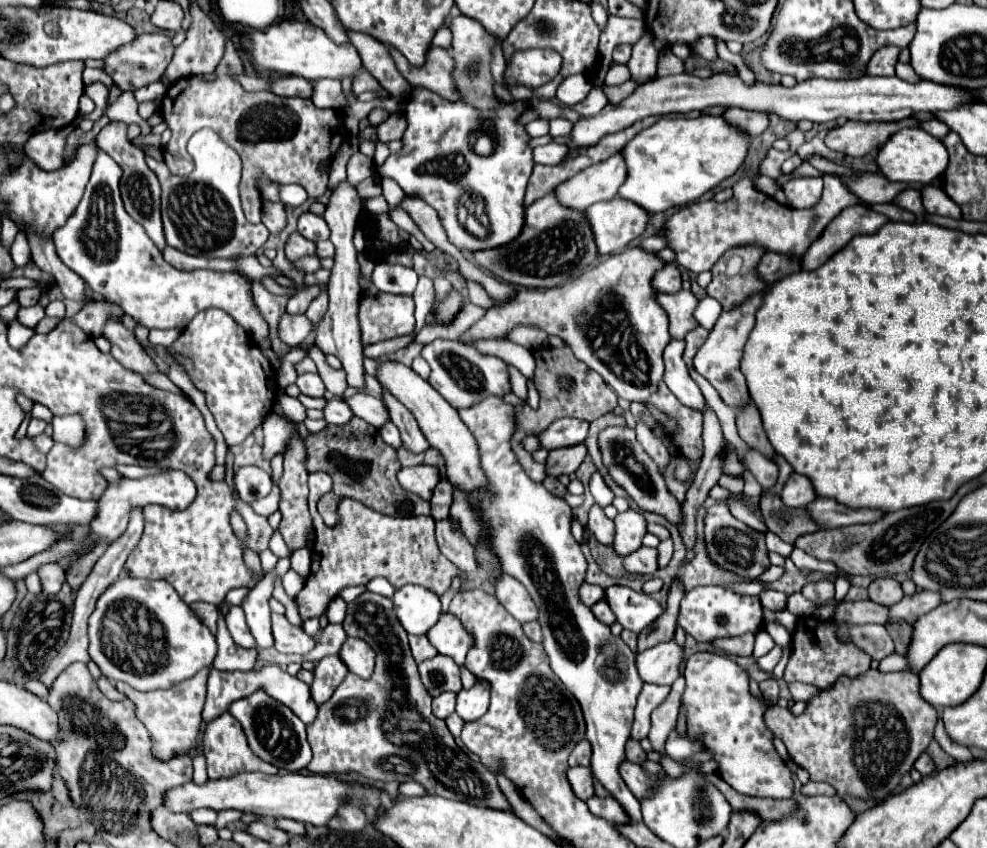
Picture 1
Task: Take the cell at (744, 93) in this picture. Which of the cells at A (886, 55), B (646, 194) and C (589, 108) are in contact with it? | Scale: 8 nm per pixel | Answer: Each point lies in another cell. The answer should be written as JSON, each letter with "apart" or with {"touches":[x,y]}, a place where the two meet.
{"A":{"touches":[880,75]},"B":{"touches":[672,115]},"C":{"touches":[597,113]}}

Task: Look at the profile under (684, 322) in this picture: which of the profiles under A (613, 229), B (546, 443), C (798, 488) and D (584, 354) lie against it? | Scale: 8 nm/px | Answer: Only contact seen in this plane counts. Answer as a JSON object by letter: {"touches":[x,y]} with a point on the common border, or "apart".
{"A":"apart","B":"apart","C":"apart","D":{"touches":[664,313]}}

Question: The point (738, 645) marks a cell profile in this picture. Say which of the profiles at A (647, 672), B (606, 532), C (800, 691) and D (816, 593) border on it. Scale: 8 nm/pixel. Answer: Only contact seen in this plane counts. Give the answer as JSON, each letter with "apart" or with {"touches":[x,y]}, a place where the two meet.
{"A":"apart","B":"apart","C":"apart","D":"apart"}

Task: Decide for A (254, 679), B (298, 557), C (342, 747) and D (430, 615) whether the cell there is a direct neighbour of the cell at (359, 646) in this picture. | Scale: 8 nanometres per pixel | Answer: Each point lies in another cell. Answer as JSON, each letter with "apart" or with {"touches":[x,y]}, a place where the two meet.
{"A":"apart","B":"apart","C":{"touches":[374,660]},"D":"apart"}

